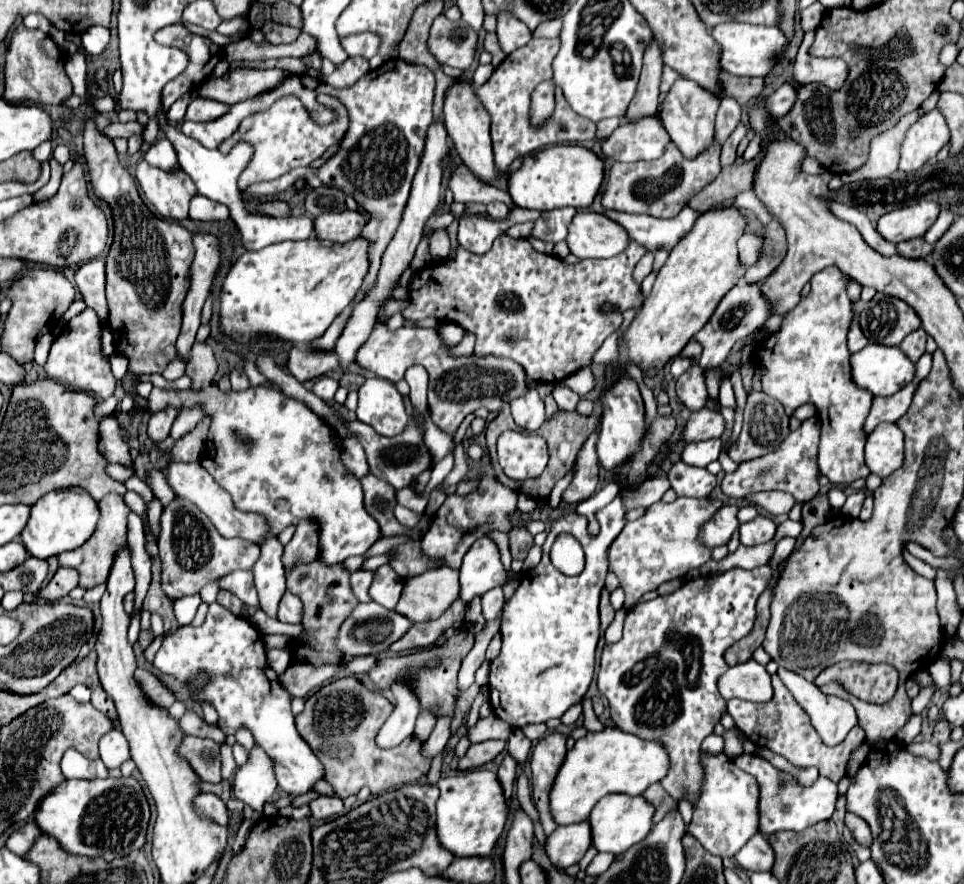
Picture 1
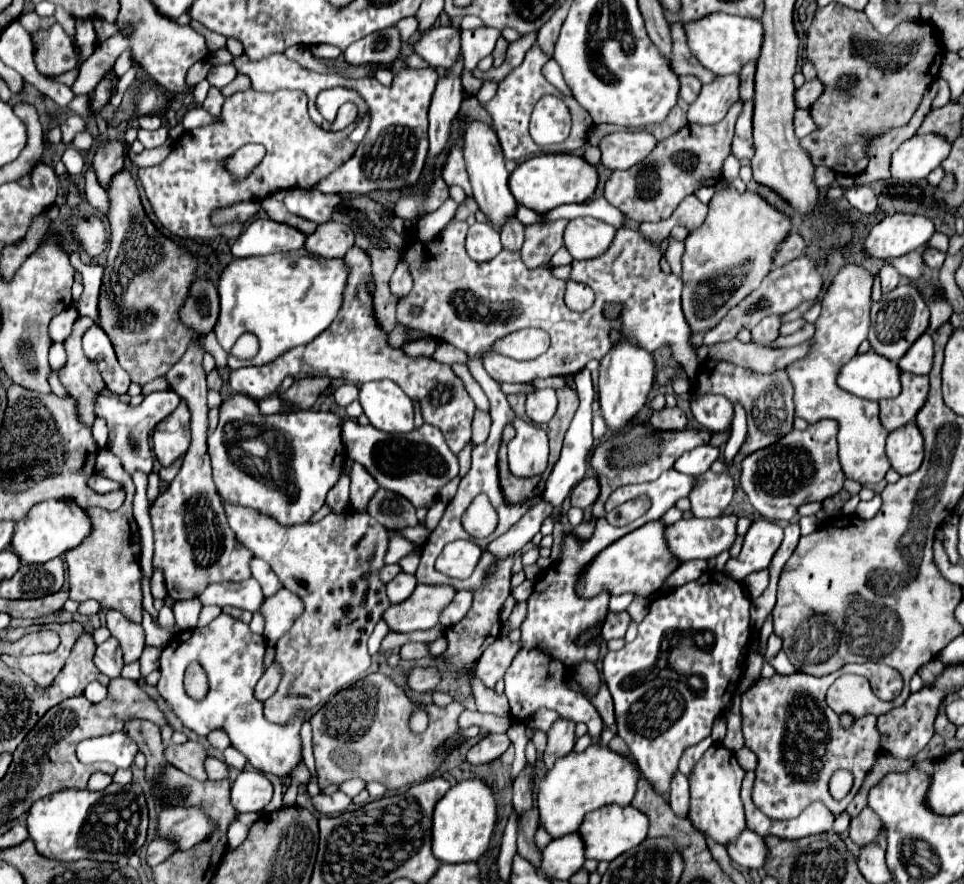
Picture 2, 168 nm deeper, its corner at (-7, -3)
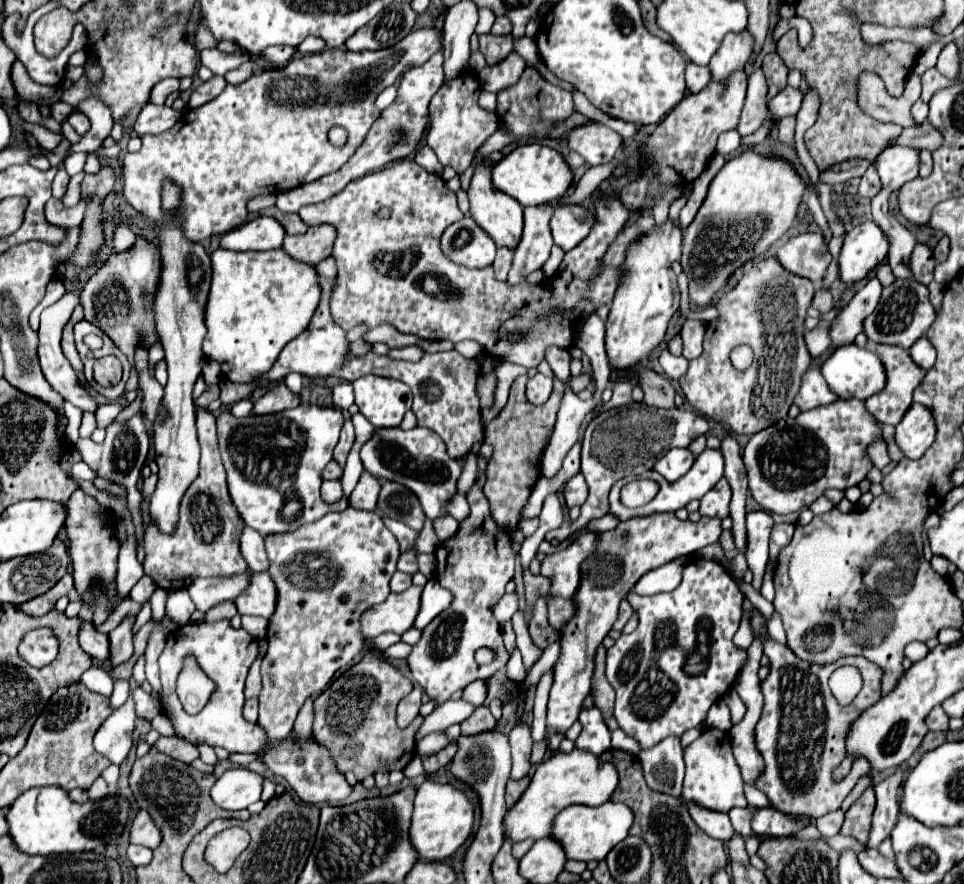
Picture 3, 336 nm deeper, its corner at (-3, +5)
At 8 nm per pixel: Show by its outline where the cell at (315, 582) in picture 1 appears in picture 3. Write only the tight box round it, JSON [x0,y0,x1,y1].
[259,507,399,743]

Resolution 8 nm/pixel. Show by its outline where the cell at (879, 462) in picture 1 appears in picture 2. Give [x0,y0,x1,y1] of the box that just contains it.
[887,423,923,475]

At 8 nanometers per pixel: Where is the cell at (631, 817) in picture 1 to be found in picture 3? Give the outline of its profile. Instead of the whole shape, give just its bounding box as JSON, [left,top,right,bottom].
[553,801,633,861]

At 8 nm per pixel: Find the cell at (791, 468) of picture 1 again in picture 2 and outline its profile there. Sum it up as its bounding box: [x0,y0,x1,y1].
[741,419,847,521]

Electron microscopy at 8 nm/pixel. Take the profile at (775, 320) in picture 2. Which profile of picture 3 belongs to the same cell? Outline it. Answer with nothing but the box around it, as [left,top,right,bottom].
[679,257,815,435]

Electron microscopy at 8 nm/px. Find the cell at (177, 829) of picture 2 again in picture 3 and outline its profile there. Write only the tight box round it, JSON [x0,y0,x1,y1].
[131,811,161,849]

